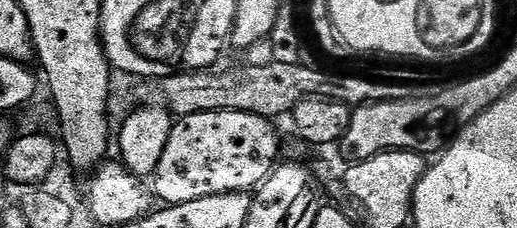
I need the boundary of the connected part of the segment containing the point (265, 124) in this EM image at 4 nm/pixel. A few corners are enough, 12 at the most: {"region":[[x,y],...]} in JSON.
{"region":[[268,117],[176,119],[153,177],[170,206],[258,189],[280,159]]}

